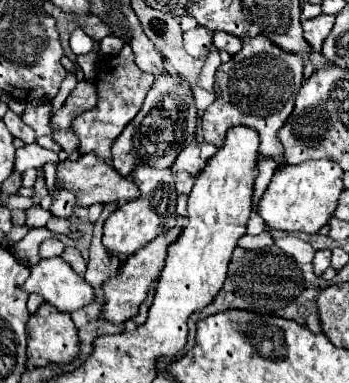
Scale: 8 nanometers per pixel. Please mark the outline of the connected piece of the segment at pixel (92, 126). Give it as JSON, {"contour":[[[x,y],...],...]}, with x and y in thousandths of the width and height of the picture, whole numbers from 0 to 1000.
{"contour":[[[370,115],[352,120],[341,146],[324,146],[307,157],[307,167],[289,178],[289,188],[278,193],[278,230],[284,230],[284,266],[266,287],[244,292],[238,303],[221,303],[209,313],[209,339],[226,355],[226,397],[232,402],[278,402],[289,418],[318,418],[318,376],[330,371],[330,360],[341,355],[341,345],[352,345],[352,334],[375,319],[375,308],[387,308],[387,298],[398,292],[415,245],[427,240],[427,230],[438,225],[438,193],[421,193],[410,183],[393,178],[387,151],[381,151],[381,131]]]}

